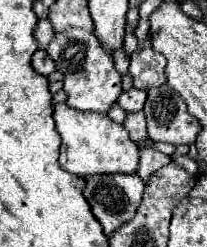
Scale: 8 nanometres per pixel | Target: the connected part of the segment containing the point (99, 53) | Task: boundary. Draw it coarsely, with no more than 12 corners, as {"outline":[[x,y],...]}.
{"outline":[[56,32],[46,52],[68,106],[106,114],[122,74],[94,32]]}

